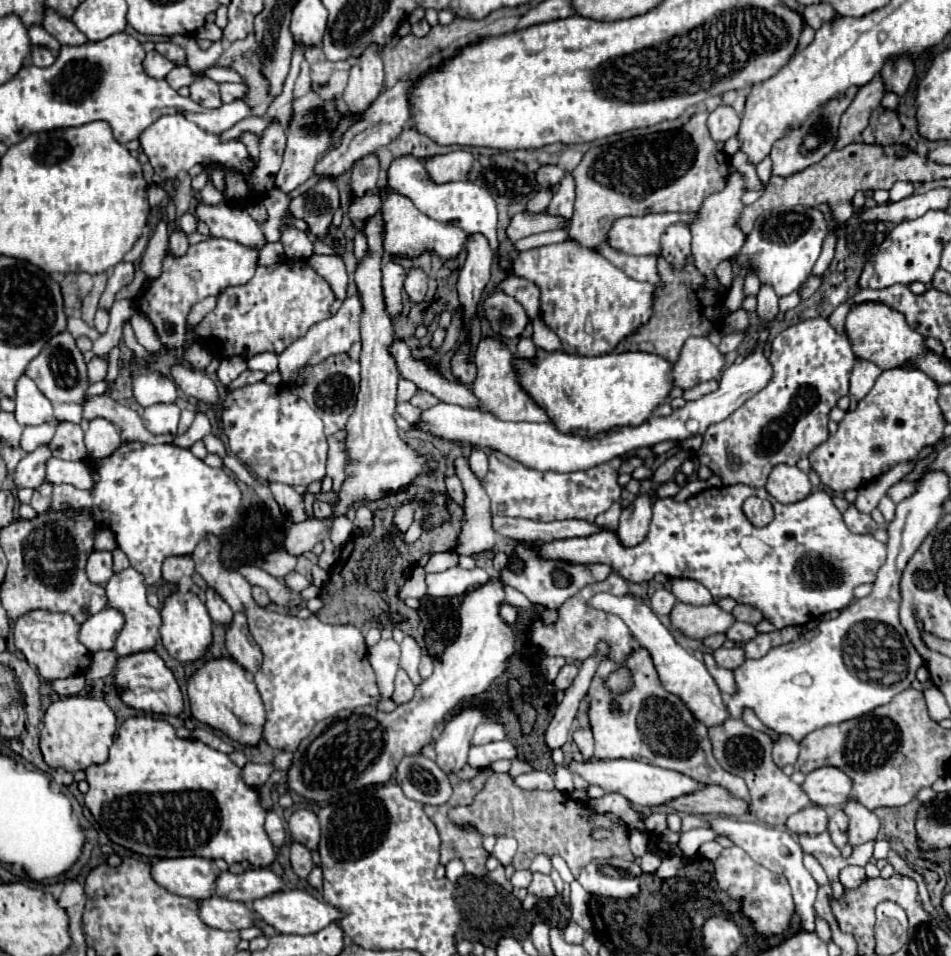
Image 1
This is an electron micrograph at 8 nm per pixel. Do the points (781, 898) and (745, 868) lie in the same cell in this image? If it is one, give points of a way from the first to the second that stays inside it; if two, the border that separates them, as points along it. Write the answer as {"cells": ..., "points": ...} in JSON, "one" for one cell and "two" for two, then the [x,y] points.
{"cells":"one","points":[[751,895]]}

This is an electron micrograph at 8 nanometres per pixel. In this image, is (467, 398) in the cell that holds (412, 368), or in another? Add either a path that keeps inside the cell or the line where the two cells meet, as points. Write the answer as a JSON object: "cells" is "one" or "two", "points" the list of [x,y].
{"cells":"one","points":[[439,390]]}

